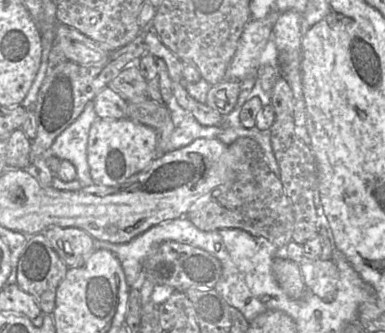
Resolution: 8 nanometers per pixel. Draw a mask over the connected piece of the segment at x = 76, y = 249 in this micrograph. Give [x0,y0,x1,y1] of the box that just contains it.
[43,226,94,268]

